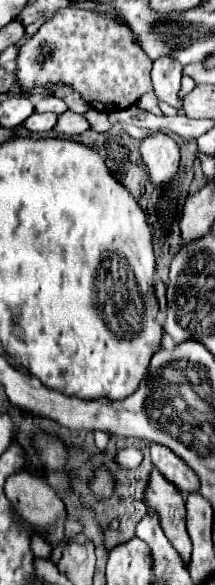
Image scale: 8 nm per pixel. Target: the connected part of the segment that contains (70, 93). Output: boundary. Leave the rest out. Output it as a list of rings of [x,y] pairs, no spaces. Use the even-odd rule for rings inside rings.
[[[55,83],[55,87],[51,87],[51,93],[57,95],[59,99],[63,99],[67,103],[67,107],[75,113],[87,113],[91,111],[91,105],[87,101],[83,101],[83,97],[73,89],[73,87],[67,87],[65,83]]]

